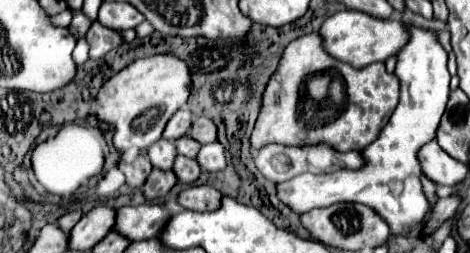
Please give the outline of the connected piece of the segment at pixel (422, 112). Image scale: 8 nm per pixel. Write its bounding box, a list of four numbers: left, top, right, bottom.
[278,25,450,233]

